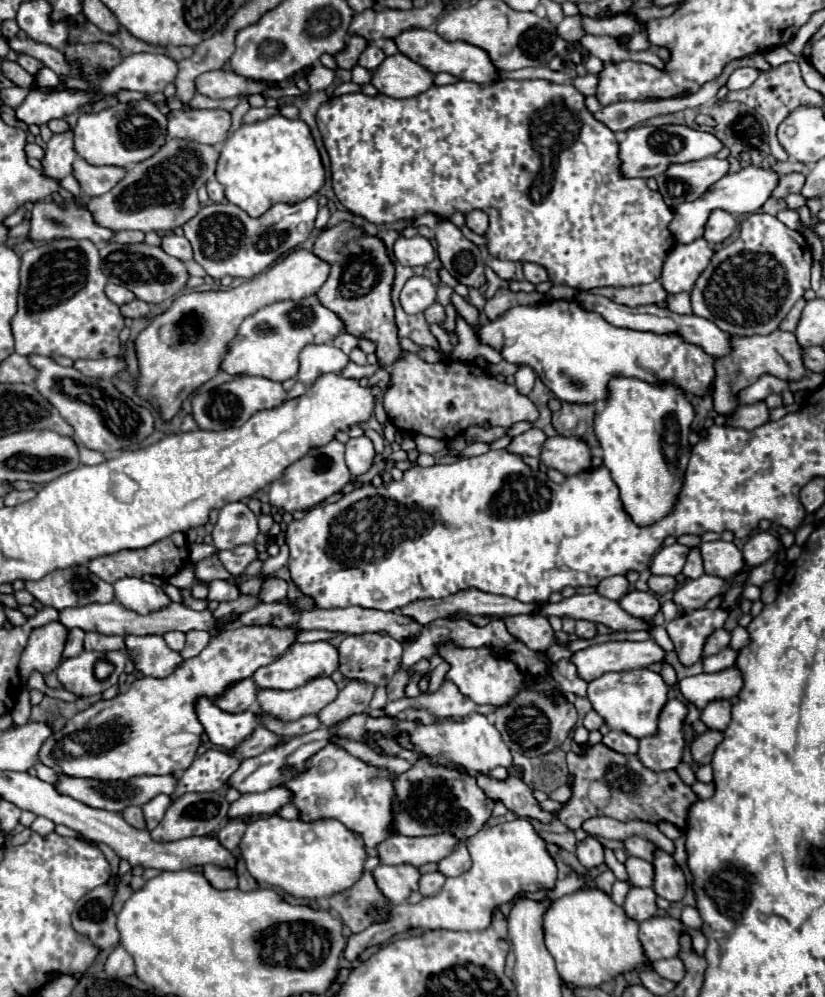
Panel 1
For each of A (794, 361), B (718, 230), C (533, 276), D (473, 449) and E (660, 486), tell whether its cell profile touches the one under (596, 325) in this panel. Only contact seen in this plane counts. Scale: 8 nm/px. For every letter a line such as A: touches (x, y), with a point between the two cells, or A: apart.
A: touches (713, 370)
B: apart
C: apart
D: apart
E: touches (643, 380)

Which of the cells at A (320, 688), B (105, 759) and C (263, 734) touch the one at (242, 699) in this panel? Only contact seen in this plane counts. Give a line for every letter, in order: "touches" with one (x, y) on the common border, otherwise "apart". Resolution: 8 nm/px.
A: touches (256, 696)
B: touches (233, 684)
C: apart

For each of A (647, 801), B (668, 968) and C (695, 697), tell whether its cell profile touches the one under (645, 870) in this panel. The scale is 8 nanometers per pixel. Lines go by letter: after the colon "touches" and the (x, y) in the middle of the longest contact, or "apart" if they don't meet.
A: apart
B: apart
C: apart

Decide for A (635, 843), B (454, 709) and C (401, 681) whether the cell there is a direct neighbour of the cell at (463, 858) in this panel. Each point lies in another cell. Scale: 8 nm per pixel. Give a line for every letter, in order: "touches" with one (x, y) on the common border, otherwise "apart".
A: apart
B: apart
C: apart

